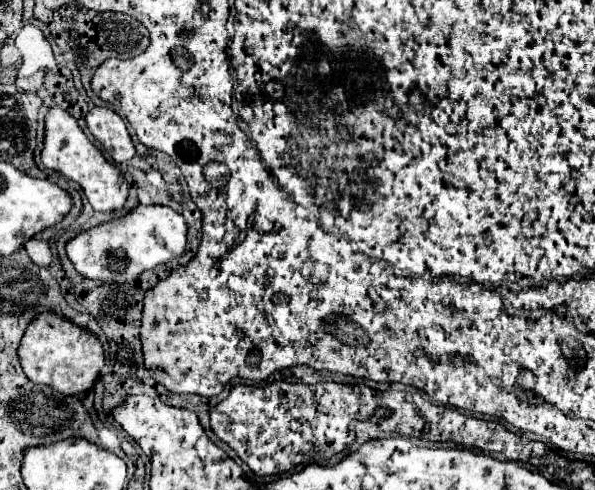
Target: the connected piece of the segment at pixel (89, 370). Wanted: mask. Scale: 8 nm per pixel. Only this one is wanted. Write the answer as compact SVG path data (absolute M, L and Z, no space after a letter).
M54 312L38 314L26 328L18 358L24 374L34 384L46 384L62 394L82 394L94 386L104 366L104 350L100 340L86 328Z

